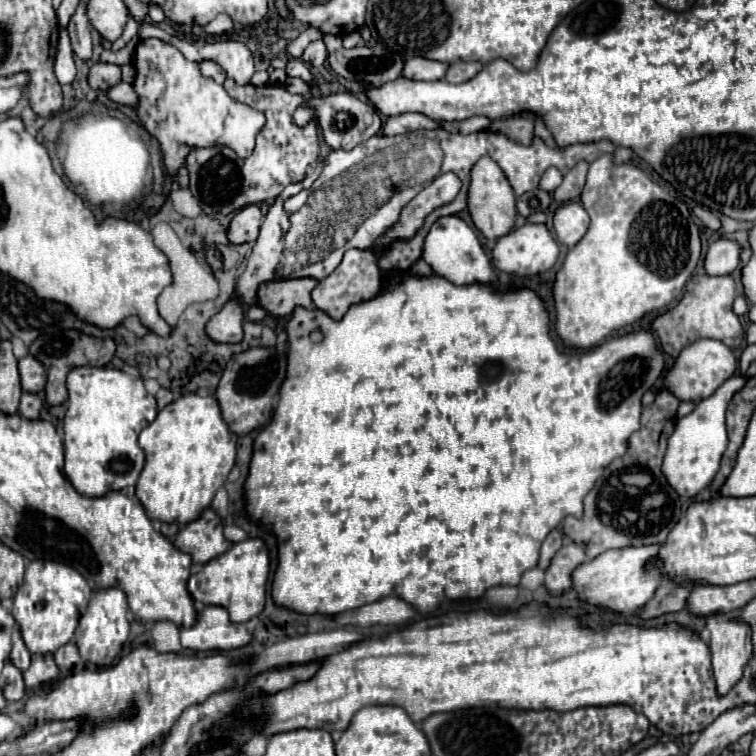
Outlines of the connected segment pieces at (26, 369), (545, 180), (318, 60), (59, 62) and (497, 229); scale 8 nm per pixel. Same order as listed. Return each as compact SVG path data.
M24 356L18 362L18 370L20 370L20 380L22 380L22 390L26 392L40 392L44 390L46 384L46 368L34 358L34 356Z
M548 168L548 170L544 172L538 188L542 188L544 192L550 192L550 194L552 194L560 182L562 182L562 174L558 172L558 168Z
M316 40L316 42L310 42L310 44L306 46L306 50L304 50L304 54L302 54L302 60L304 60L306 64L310 64L312 68L320 68L320 66L326 62L326 56L328 56L328 52L326 52L324 42L322 42L322 40Z
M60 30L60 44L56 54L56 66L54 66L56 78L60 84L72 84L76 78L76 66L74 66L74 52L70 46L70 38L66 30Z
M488 156L480 158L476 166L472 168L472 184L468 192L468 212L472 216L474 226L490 240L502 238L516 228L516 196L504 172L500 170L500 166Z

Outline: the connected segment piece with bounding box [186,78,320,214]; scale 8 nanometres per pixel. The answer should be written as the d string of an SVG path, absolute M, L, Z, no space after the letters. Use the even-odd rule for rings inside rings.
M226 78L224 88L232 100L252 106L266 116L266 124L256 136L254 152L248 158L238 158L228 146L214 146L192 150L186 162L190 174L190 192L198 198L202 212L206 214L232 214L248 204L266 202L276 198L284 186L300 182L306 174L306 168L318 158L318 128L308 124L298 128L292 122L292 112L300 104L302 96L290 94L284 86L238 86Z

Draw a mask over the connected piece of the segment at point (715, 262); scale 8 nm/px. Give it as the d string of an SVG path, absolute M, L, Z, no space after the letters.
M716 240L708 246L706 258L704 258L704 270L708 276L724 276L730 274L738 266L738 254L740 244L734 240Z

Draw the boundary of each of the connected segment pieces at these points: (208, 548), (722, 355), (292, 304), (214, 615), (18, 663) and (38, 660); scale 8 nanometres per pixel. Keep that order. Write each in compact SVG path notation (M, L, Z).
M208 508L198 520L192 520L176 534L174 546L190 554L194 564L206 564L228 548L222 528L222 520Z
M696 340L694 344L686 346L680 352L674 366L666 372L664 388L670 388L670 394L678 396L680 402L696 402L698 404L698 402L706 400L710 394L714 394L714 390L724 380L734 376L734 372L736 372L736 358L730 348L726 348L718 340Z
M298 278L298 280L274 280L260 284L258 290L258 306L264 308L270 316L286 318L294 312L294 308L310 308L310 292L318 282L312 278Z
M204 606L196 614L196 624L180 628L182 648L188 650L234 650L252 640L244 624L234 624L222 606Z
M16 626L14 628L14 634L12 634L12 652L10 652L10 660L16 668L20 670L26 670L28 664L30 664L30 652L22 640L22 634L20 634L20 628Z
M32 654L32 664L24 672L26 686L34 690L56 678L58 678L58 666L56 666L52 654Z

